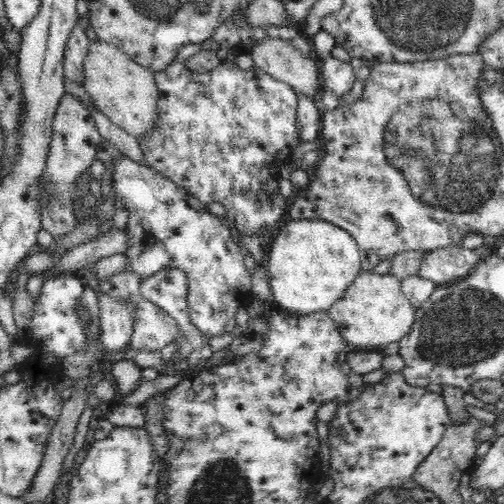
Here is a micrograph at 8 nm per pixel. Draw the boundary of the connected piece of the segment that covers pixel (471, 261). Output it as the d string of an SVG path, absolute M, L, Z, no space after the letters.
M448 245L427 251L420 263L420 277L439 285L452 284L464 279L486 257L486 246L476 250L460 245Z

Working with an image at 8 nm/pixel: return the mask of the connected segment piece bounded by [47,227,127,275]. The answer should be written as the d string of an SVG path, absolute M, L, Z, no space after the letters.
M120 227L120 229L112 228L95 239L68 249L56 262L56 266L47 271L47 274L68 273L79 275L89 264L113 254L122 254L126 249L127 230L124 227Z

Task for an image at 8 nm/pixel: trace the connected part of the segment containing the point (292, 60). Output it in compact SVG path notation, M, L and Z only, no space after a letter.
M266 37L249 54L254 66L264 70L272 79L294 88L298 97L313 98L320 89L316 61L304 57L290 41Z

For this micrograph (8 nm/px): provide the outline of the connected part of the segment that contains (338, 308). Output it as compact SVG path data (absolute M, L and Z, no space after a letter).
M362 271L351 282L344 296L328 310L345 344L356 348L376 348L398 342L412 330L416 309L401 289L401 280L391 274L379 275Z

